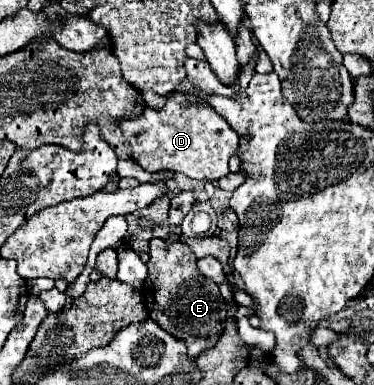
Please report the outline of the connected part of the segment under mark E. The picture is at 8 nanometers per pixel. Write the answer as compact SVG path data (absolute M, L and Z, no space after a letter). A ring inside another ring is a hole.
M153 239L147 269L149 275L141 287L141 293L149 309L149 317L167 333L185 341L189 357L195 359L205 349L211 349L225 329L227 303L221 297L217 283L199 273L195 253L181 241Z

